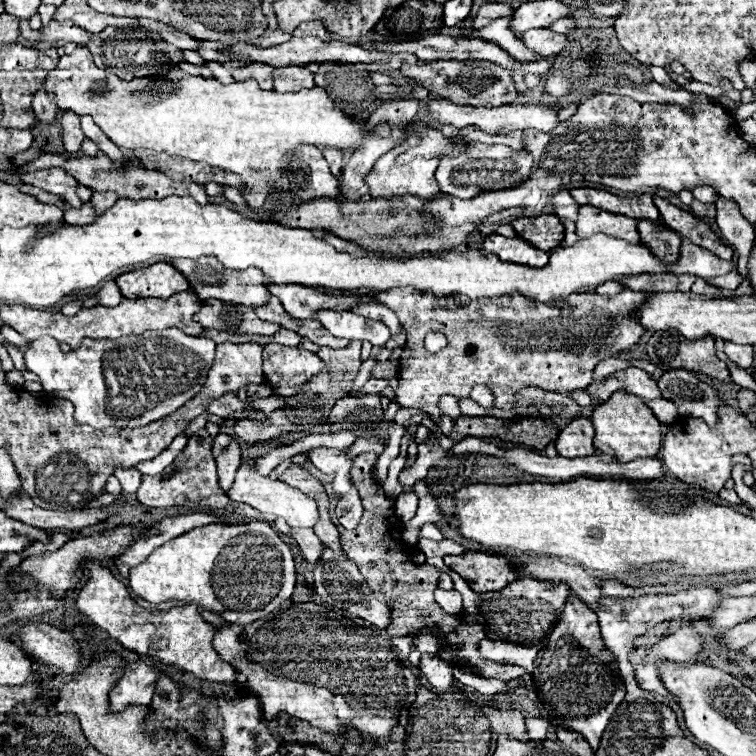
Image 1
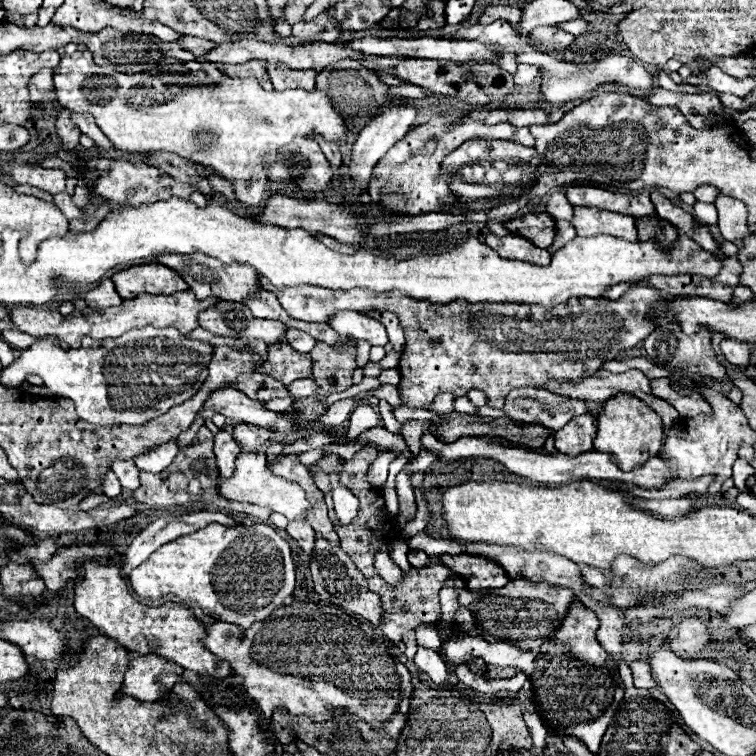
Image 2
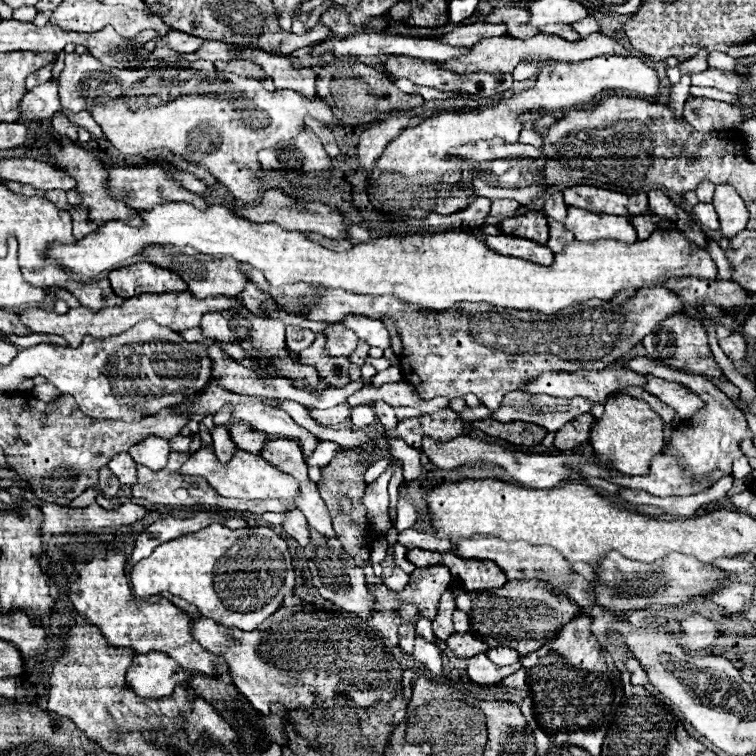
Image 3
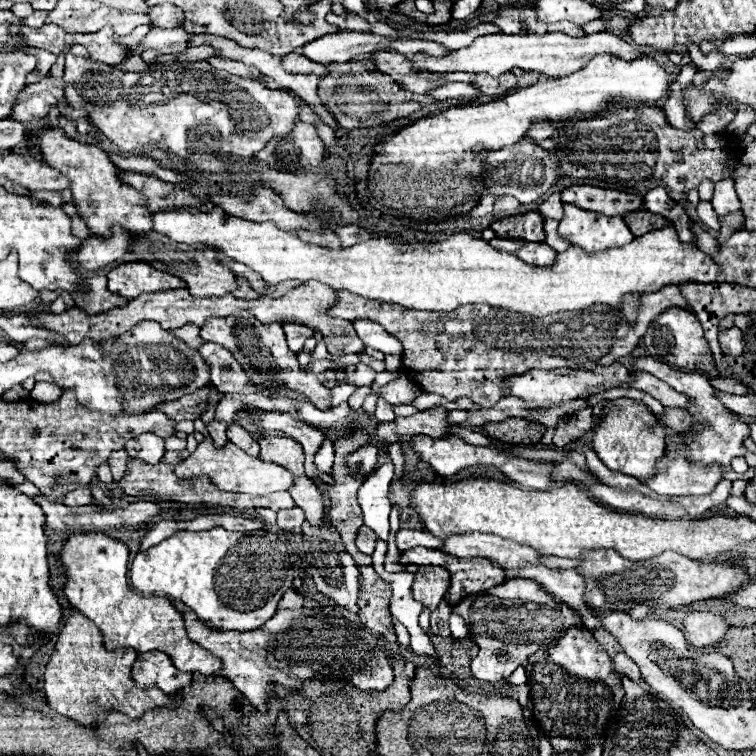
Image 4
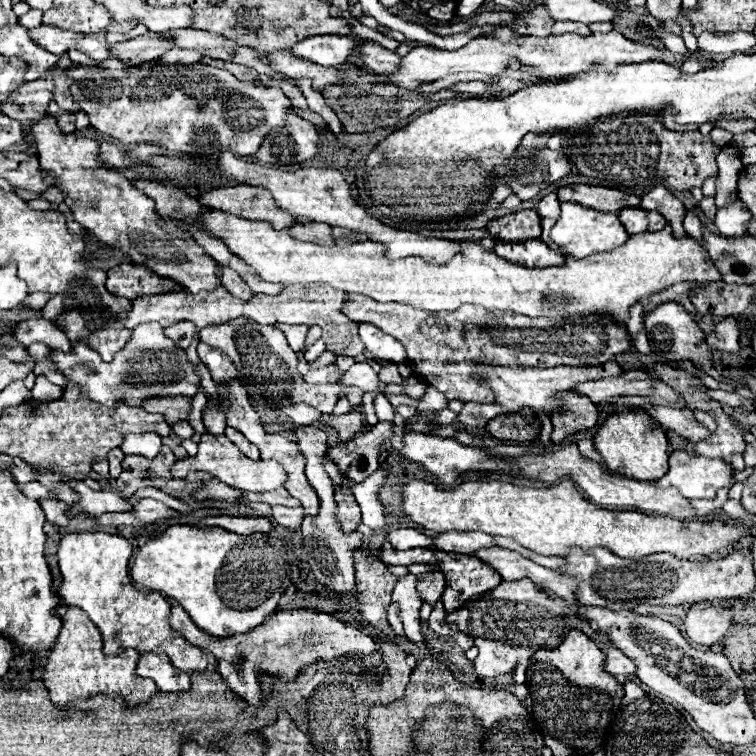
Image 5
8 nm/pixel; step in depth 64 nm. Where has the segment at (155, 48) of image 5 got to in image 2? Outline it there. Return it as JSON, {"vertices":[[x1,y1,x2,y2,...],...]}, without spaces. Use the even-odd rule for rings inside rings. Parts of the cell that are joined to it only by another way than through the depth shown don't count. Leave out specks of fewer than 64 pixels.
{"vertices":[[182,36,178,40,178,44,182,48,186,48,188,52,196,54,196,56,204,56,204,54,208,54,208,50,212,50,212,46,216,46,216,44,208,42,208,40,204,40,204,38,192,38,192,36]]}

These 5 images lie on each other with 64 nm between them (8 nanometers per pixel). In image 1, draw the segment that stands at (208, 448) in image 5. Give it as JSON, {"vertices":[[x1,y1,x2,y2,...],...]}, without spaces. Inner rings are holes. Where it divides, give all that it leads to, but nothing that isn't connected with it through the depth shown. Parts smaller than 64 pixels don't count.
{"vertices":[[244,460,242,466,236,472,236,480,232,484,232,488,228,490,228,498,234,502,244,502,250,504,252,508,266,512,266,514,276,514,280,518,286,520,286,524,290,528,314,528,316,518,318,518,318,510,316,510,316,502,312,498,308,498,306,494,302,494,298,488,288,486,286,482,280,480,270,480,268,476,258,476,256,472,252,472,248,468,248,464,252,464,254,460]]}

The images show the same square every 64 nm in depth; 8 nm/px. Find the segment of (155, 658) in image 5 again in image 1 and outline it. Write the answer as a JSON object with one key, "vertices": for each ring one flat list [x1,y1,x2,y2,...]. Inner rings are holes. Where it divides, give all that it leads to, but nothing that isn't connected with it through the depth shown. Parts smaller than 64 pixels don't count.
{"vertices":[[134,662,124,668,122,678,110,690,110,712,122,712,128,706,148,706,154,694,154,686,162,672,146,662]]}

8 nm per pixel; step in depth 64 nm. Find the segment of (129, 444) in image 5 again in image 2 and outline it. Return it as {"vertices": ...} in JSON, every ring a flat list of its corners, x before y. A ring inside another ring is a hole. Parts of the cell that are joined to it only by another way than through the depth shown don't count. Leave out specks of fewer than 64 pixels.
{"vertices":[[172,440,172,442,166,442,162,446,158,446,156,450,148,452,148,454,142,454,138,456,134,462,136,466,142,470,142,472,150,472,150,474,160,474,162,470,166,470,172,462,172,458,180,452,180,446,178,446,178,440]]}

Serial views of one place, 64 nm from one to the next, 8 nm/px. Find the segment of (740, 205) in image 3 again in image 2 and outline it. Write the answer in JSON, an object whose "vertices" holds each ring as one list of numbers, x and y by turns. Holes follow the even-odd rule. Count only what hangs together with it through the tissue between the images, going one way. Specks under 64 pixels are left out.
{"vertices":[[718,194,714,204,718,208,718,228,724,236,724,240,734,242,736,246,742,246,742,238,746,238,750,234,748,224,746,224,748,212,746,212,744,204,726,194]]}

